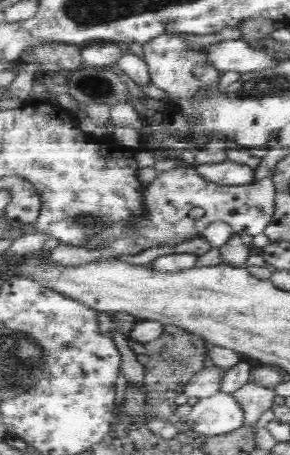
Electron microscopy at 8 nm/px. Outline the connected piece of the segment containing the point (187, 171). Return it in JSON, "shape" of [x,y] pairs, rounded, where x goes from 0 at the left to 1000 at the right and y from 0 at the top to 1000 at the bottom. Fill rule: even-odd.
{"shape":[[[610,365],[579,376],[545,378],[538,391],[490,415],[490,459],[448,481],[414,481],[421,508],[393,525],[359,525],[310,543],[293,534],[207,532],[172,549],[176,569],[214,582],[345,571],[407,571],[407,565],[483,560],[517,547],[600,547],[641,530],[700,521],[710,497],[731,488],[769,486],[800,497],[817,516],[903,516],[931,490],[945,464],[945,400],[934,391],[845,409],[755,409],[683,389],[652,367]],[[697,455],[707,470],[669,484],[648,475],[655,459]]]}

